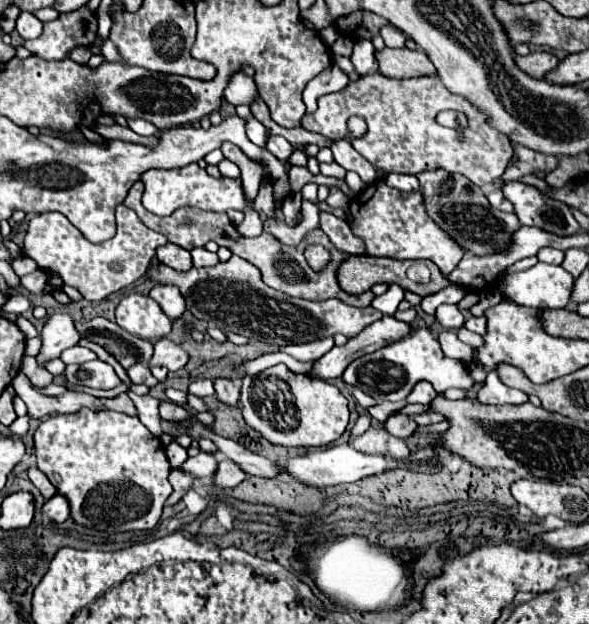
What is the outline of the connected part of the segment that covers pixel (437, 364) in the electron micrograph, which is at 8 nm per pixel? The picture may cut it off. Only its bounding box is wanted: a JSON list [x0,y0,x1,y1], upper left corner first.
[343,328,475,402]

